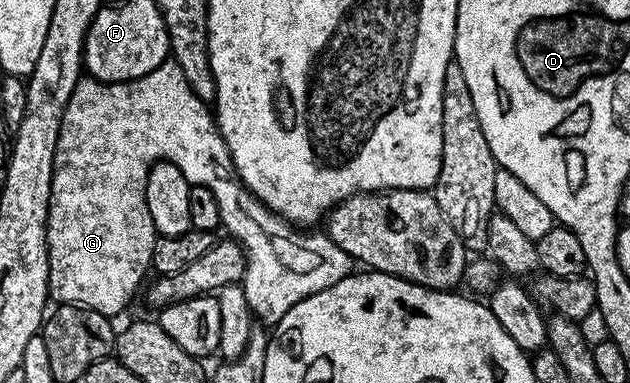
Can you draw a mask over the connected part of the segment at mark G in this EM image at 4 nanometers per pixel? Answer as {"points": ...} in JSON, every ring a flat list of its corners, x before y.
{"points":[[167,58,160,66,156,66,156,70,152,70,152,74,144,74,140,78,128,82,105,84,102,80,83,78,79,80,76,90,72,90,72,98,68,98,68,106,64,110,64,118,60,122,60,138,56,142,52,194,50,195,50,209,48,210,48,222,46,223,48,278,50,279,49,299,55,305,78,304,81,308,96,310,100,314,111,318,117,318,129,306,130,299,137,294,138,287,141,286,142,279,146,276,146,271,149,273,152,268,150,259,154,253,158,235,155,224,152,222,152,216,148,211,147,182,148,170,158,160,167,160,176,166,180,166,180,174,184,174,184,178,188,178,191,186,198,187,199,184,200,187,207,188,214,195,214,204,218,207,218,216,222,219,223,226,226,227,225,235,236,241,246,254,246,269,244,270,241,286,244,290,244,298,248,298,250,312,259,325,273,326,278,324,280,318,284,318,284,314,288,314,288,310,292,310,292,306,296,306,296,302,300,302,320,290,328,290,328,286,340,282,345,276,349,276,355,271,356,261,347,252,340,250,340,246,336,246,336,242,332,242,332,238,327,236,325,231,299,230,282,216,277,216,263,200,256,199,250,193,245,184,238,178,238,171,234,168,228,146,220,134,216,117,208,107,207,101,196,98,192,86,188,84,188,78,184,78,184,70,180,70,180,66,175,64,173,59]]}

